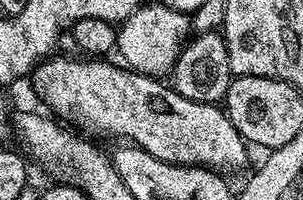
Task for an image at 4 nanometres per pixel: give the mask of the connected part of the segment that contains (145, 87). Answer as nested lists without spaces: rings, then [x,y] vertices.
[[[65,54],[54,55],[33,69],[33,88],[37,91],[38,98],[50,108],[46,109],[62,121],[74,120],[75,123],[82,124],[93,132],[102,132],[105,136],[122,136],[125,142],[147,150],[147,154],[155,154],[155,158],[168,164],[191,164],[220,170],[225,174],[244,166],[247,141],[239,134],[239,130],[235,130],[229,115],[216,103],[192,101],[158,77],[145,76],[120,63],[117,65],[108,64],[109,62],[105,58],[70,58]]]

